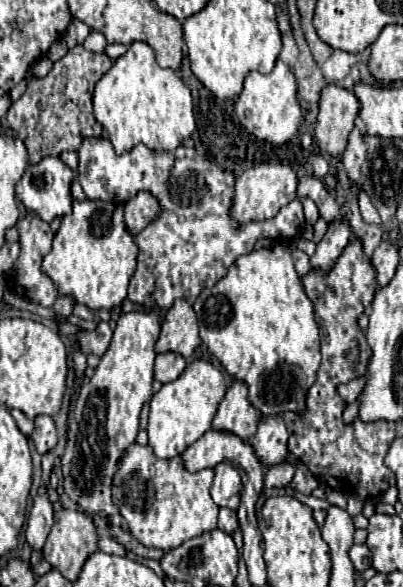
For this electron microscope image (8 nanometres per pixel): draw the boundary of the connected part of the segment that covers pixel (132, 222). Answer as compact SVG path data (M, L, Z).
M139 192L125 204L125 226L135 236L159 214L159 204L149 192Z

